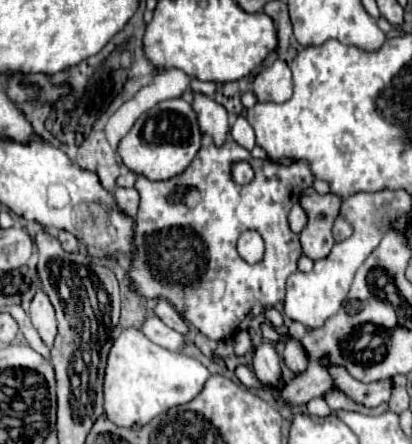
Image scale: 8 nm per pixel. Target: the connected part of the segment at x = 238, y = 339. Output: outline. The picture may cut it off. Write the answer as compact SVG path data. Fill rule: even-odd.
M241 330L235 334L234 340L234 353L237 356L244 356L245 353L252 347L250 334L247 330Z

